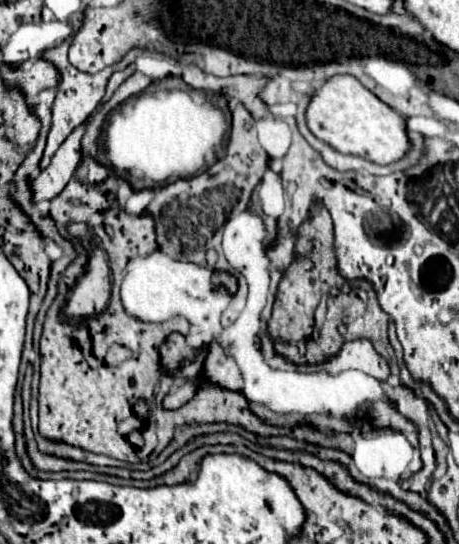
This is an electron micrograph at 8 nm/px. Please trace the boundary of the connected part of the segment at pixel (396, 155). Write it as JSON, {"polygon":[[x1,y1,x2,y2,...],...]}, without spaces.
{"polygon":[[337,75,315,91,313,101,307,107,307,125,315,137,329,143,337,151,355,153,377,165,395,163,413,149,405,117,383,103,351,75]]}

